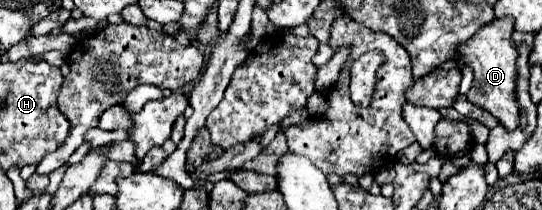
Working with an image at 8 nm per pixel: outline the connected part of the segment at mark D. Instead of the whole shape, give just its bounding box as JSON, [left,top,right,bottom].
[458,18,520,130]

